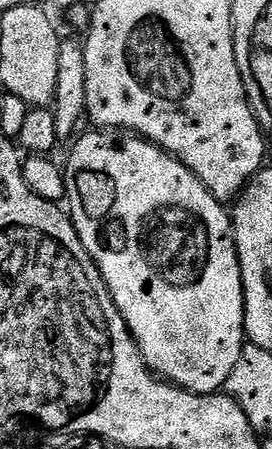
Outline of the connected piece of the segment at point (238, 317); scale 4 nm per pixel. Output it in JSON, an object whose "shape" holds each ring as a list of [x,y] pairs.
{"shape":[[[93,132],[97,134],[82,133],[72,143],[73,151],[69,154],[69,167],[64,167],[65,193],[67,195],[67,213],[73,219],[73,226],[77,230],[79,240],[85,251],[97,263],[99,272],[105,278],[105,286],[113,298],[114,304],[119,308],[129,331],[133,334],[137,346],[141,349],[145,362],[154,374],[164,381],[172,382],[182,390],[189,390],[192,394],[216,394],[224,387],[226,380],[231,376],[235,364],[239,364],[241,354],[247,345],[245,332],[245,285],[241,279],[241,265],[237,255],[237,246],[233,243],[233,224],[228,209],[219,201],[210,190],[190,172],[177,158],[169,153],[146,142],[140,136],[121,136],[118,142],[112,142],[108,133]]]}

